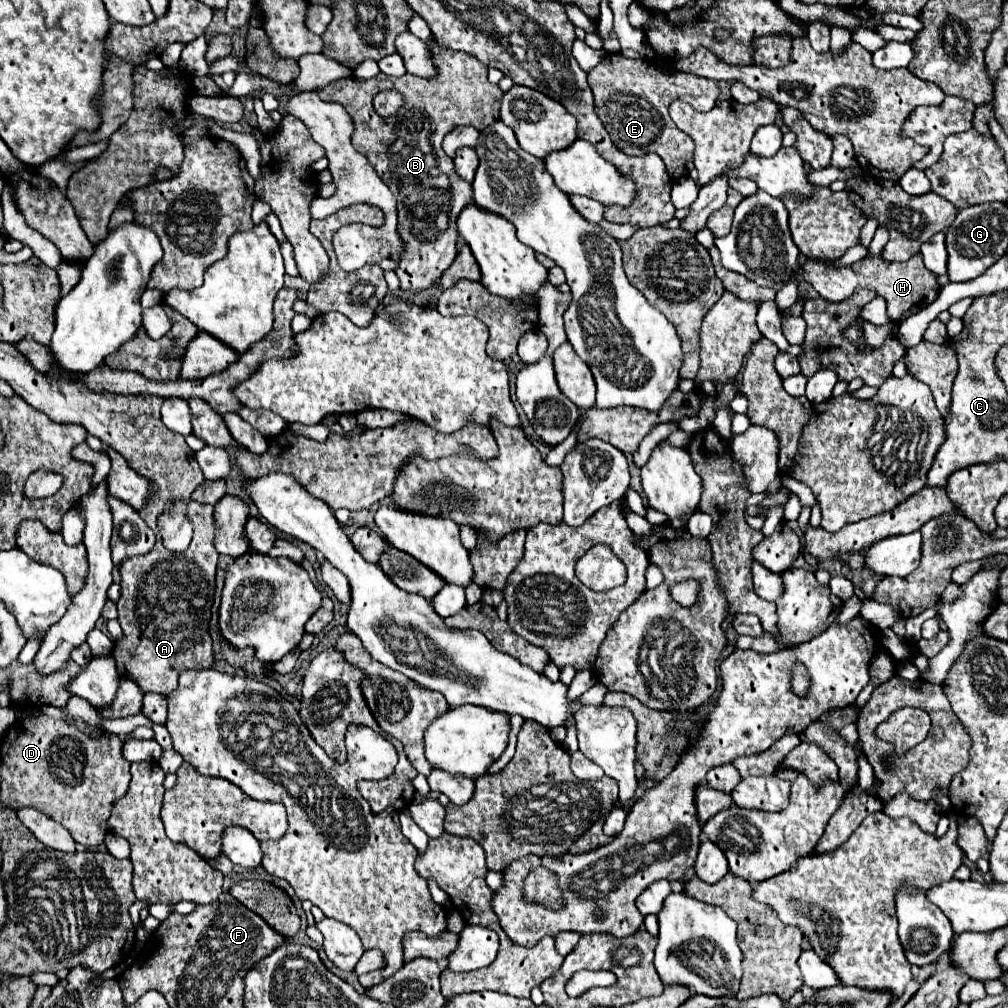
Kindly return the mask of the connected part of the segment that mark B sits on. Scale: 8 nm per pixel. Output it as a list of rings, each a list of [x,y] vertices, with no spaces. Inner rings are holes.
[[[431,40],[431,44],[433,44],[431,56],[433,56],[433,62],[439,70],[439,74],[431,80],[423,80],[413,74],[405,74],[401,78],[377,74],[375,78],[369,78],[369,80],[359,80],[355,76],[349,76],[349,78],[335,80],[333,84],[317,90],[321,100],[337,102],[349,112],[349,116],[355,124],[355,130],[351,136],[355,150],[359,154],[363,154],[375,166],[375,172],[381,176],[381,180],[385,180],[385,184],[389,184],[389,190],[397,198],[399,234],[405,240],[407,248],[405,248],[395,272],[401,280],[401,290],[407,294],[421,294],[423,290],[433,286],[441,278],[441,274],[451,266],[451,262],[455,260],[455,256],[457,256],[457,216],[461,214],[461,210],[465,206],[469,206],[471,194],[473,194],[471,184],[465,182],[455,172],[453,160],[447,160],[447,154],[443,152],[441,142],[443,142],[445,134],[449,134],[455,126],[477,126],[479,130],[485,130],[491,122],[499,120],[499,106],[501,106],[501,98],[503,98],[503,92],[499,90],[499,86],[491,84],[487,80],[487,66],[481,64],[475,56],[471,56],[467,52],[447,50],[447,48],[439,46],[435,40]],[[389,88],[395,88],[403,94],[405,108],[401,108],[401,112],[397,112],[397,116],[381,118],[373,110],[371,100],[377,92],[389,90]]]

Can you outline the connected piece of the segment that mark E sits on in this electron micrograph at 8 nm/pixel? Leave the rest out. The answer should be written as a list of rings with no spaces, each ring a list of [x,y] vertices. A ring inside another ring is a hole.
[[[617,52],[605,54],[589,72],[587,82],[593,90],[597,116],[621,152],[629,156],[645,156],[653,152],[661,156],[671,178],[689,174],[693,168],[695,144],[689,136],[683,136],[683,132],[677,130],[667,108],[673,100],[685,100],[695,110],[711,110],[719,98],[719,84],[715,80],[697,78],[685,72],[661,72],[651,60],[631,60]]]

